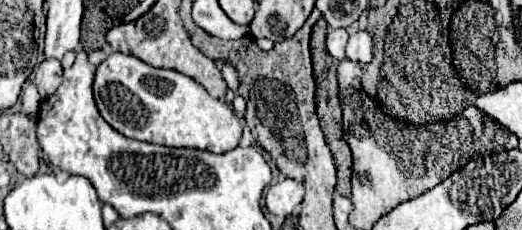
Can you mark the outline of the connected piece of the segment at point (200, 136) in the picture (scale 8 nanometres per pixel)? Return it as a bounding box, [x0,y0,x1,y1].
[93,53,241,153]

